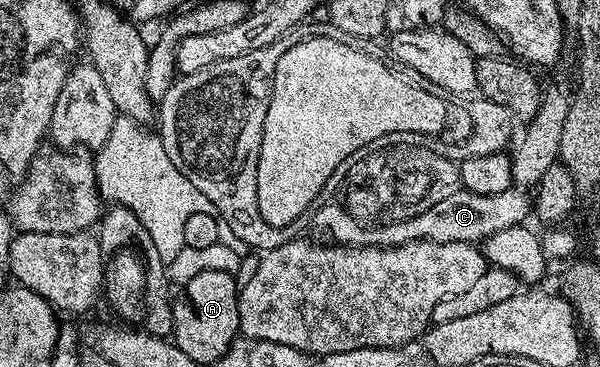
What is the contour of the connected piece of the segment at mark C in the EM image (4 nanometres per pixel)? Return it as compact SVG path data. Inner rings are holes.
M517 185L508 187L501 193L490 195L480 195L474 191L458 189L455 193L451 193L451 197L443 197L443 201L431 205L431 209L419 213L418 216L395 223L373 225L368 229L354 219L340 202L337 202L338 204L323 203L312 212L314 225L325 235L333 234L338 244L363 247L402 247L404 243L413 243L416 239L426 239L432 243L477 245L491 233L497 233L499 229L524 224L528 220L525 218L531 215L530 192Z

